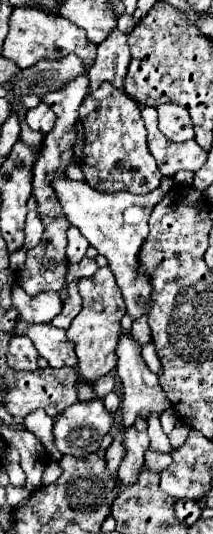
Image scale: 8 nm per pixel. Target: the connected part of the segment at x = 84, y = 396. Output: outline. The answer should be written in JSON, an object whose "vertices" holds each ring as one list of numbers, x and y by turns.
{"vertices":[[78,379,78,381,76,381,76,391,78,391,78,399,80,399,80,401,96,399,96,393,92,393,90,383,86,383,86,381,82,381,82,379]]}

